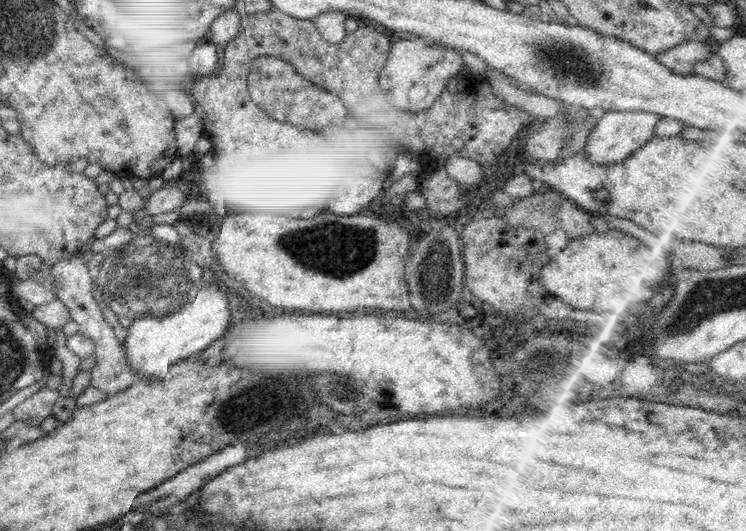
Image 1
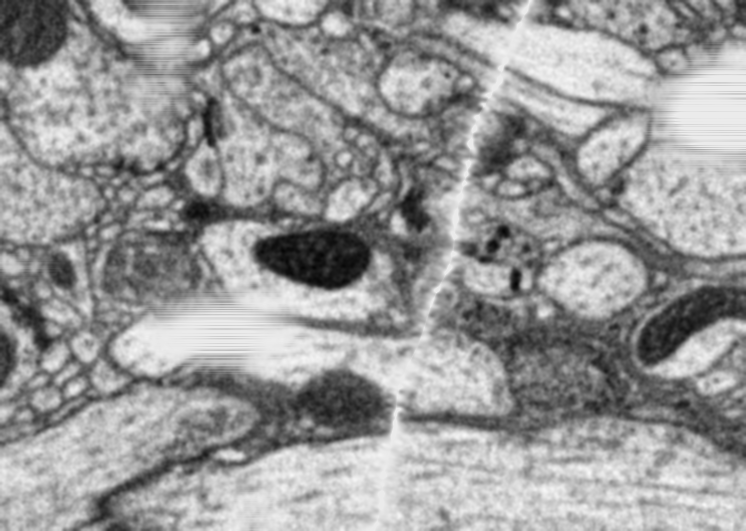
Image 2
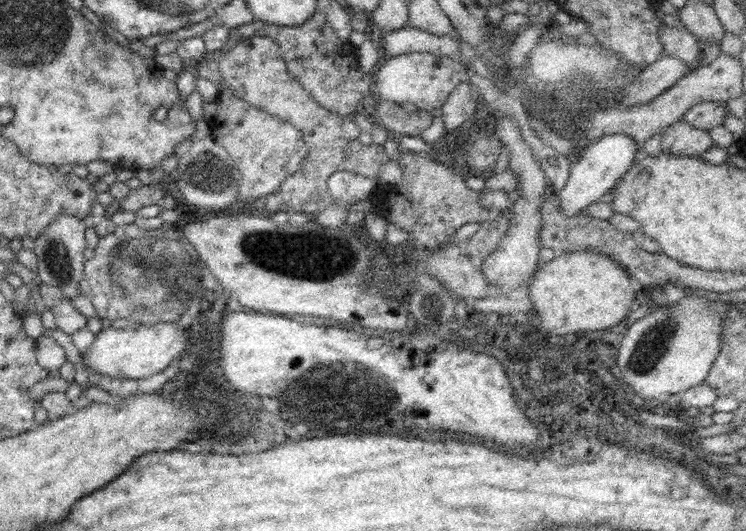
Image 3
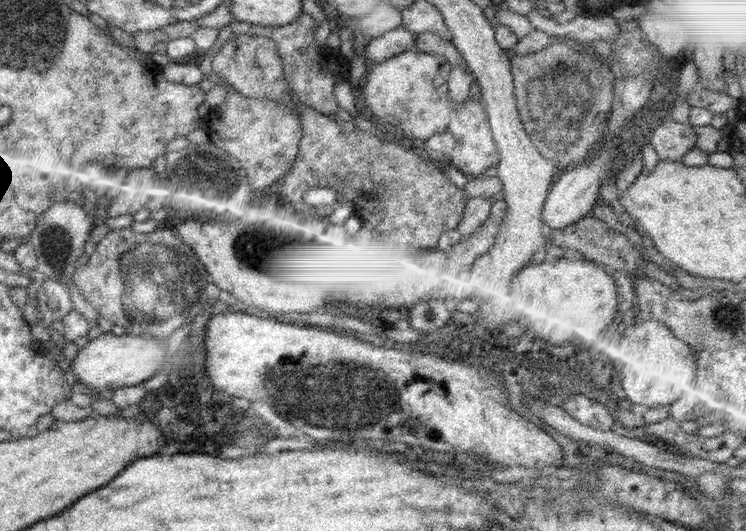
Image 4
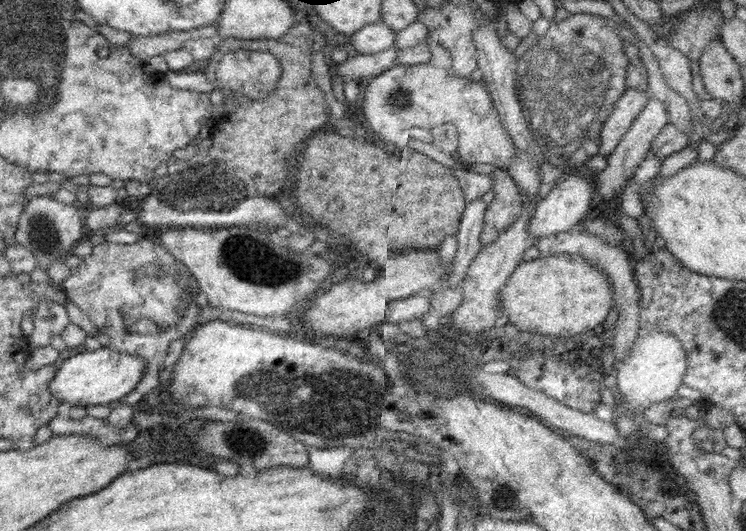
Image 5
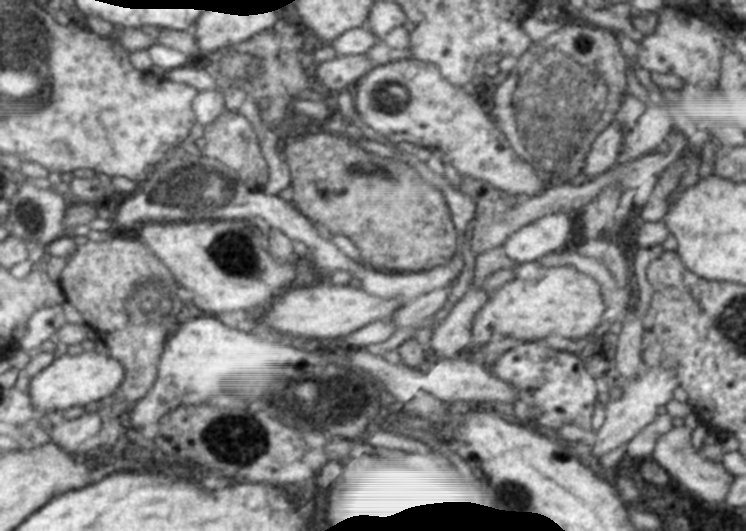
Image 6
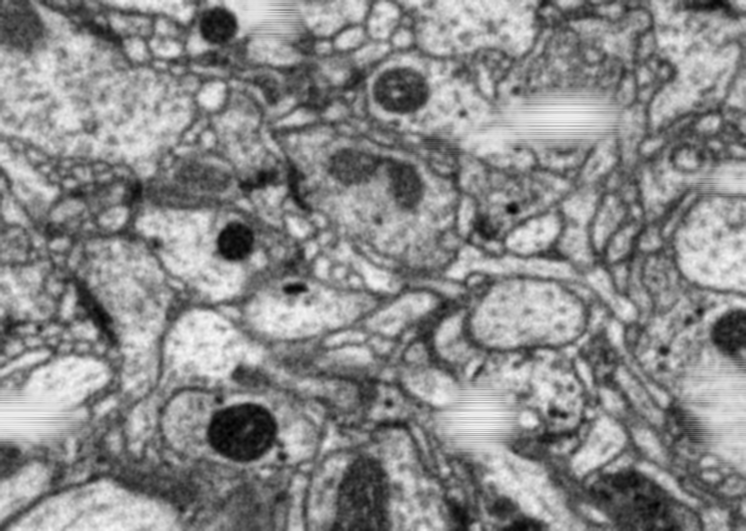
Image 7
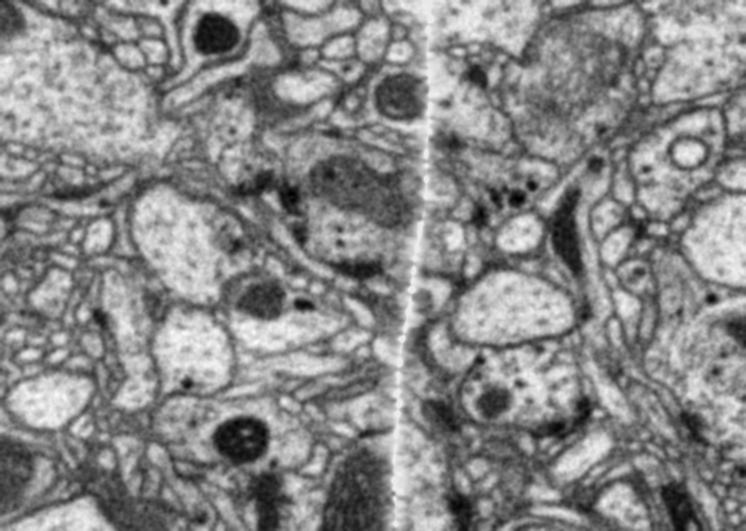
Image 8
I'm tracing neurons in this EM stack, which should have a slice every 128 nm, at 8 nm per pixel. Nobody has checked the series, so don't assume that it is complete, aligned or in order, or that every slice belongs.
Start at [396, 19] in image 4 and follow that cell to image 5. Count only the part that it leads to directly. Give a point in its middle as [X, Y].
[369, 41]

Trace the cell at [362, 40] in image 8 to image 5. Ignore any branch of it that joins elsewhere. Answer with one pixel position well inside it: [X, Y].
[400, 11]

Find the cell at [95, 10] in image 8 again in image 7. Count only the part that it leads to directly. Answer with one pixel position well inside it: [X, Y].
[123, 25]

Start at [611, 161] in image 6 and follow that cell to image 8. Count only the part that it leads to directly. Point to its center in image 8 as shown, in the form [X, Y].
[566, 207]

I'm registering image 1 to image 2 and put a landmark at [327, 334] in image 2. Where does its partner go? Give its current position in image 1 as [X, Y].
[327, 327]

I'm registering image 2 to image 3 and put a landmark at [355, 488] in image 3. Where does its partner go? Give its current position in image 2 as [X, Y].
[354, 492]

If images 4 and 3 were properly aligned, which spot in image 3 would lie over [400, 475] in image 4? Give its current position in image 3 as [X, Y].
[396, 473]

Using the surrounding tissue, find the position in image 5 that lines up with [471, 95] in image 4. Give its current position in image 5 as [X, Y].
[476, 87]

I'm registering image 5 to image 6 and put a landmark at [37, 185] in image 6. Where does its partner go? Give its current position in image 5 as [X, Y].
[44, 188]

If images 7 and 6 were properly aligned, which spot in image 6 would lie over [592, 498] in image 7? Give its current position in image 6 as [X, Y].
[600, 491]

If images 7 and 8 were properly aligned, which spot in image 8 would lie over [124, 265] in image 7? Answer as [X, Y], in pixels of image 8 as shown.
[124, 271]

